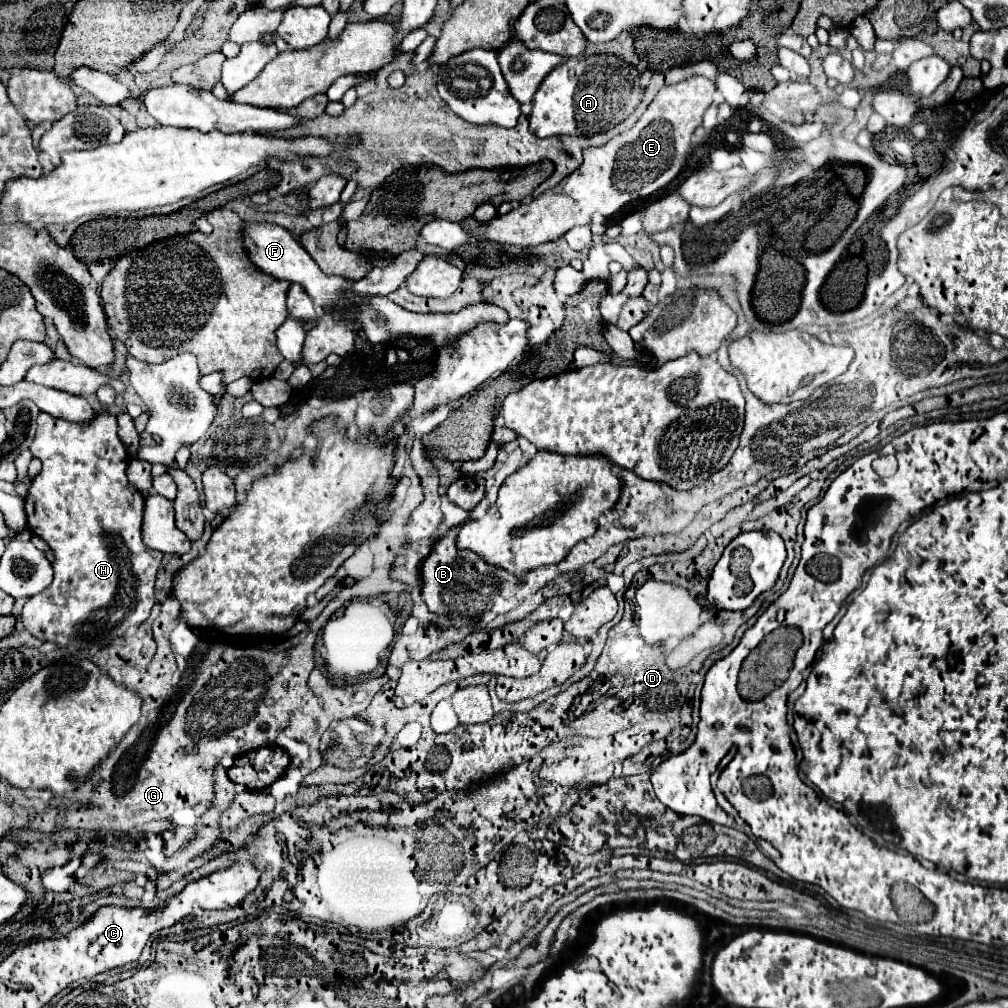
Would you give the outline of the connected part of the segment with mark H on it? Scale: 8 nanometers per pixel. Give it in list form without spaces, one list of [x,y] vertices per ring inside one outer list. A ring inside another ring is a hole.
[[[41,412],[31,452],[43,462],[43,470],[33,480],[29,496],[25,498],[27,526],[53,550],[55,580],[47,590],[25,602],[21,622],[35,638],[45,638],[57,644],[57,648],[69,644],[79,650],[109,646],[117,636],[123,636],[127,628],[147,620],[155,604],[153,586],[163,558],[161,552],[149,550],[141,540],[145,500],[127,480],[129,454],[117,436],[117,418],[113,414],[99,414],[93,422],[75,424]]]

